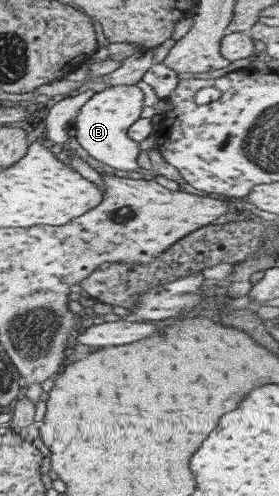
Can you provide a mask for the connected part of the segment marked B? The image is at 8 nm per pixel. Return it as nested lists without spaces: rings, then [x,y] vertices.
[[[135,84],[113,85],[93,95],[80,107],[73,120],[76,128],[76,140],[81,148],[92,156],[110,166],[118,174],[135,177],[139,145],[127,137],[127,130],[135,120],[139,120],[143,108],[143,93]]]

